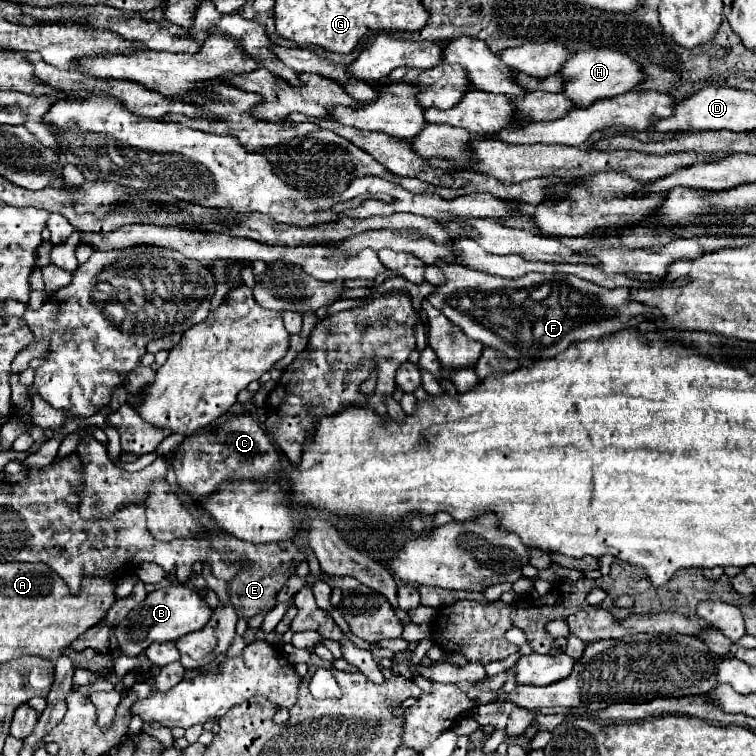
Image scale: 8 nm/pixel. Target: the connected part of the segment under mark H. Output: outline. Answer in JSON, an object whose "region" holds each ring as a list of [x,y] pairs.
{"region":[[[590,49],[574,53],[566,61],[562,75],[564,75],[564,95],[572,99],[576,107],[590,107],[598,99],[628,93],[644,79],[644,71],[640,71],[640,65],[636,65],[636,61],[632,61],[632,57],[628,57],[626,53],[614,49]]]}

